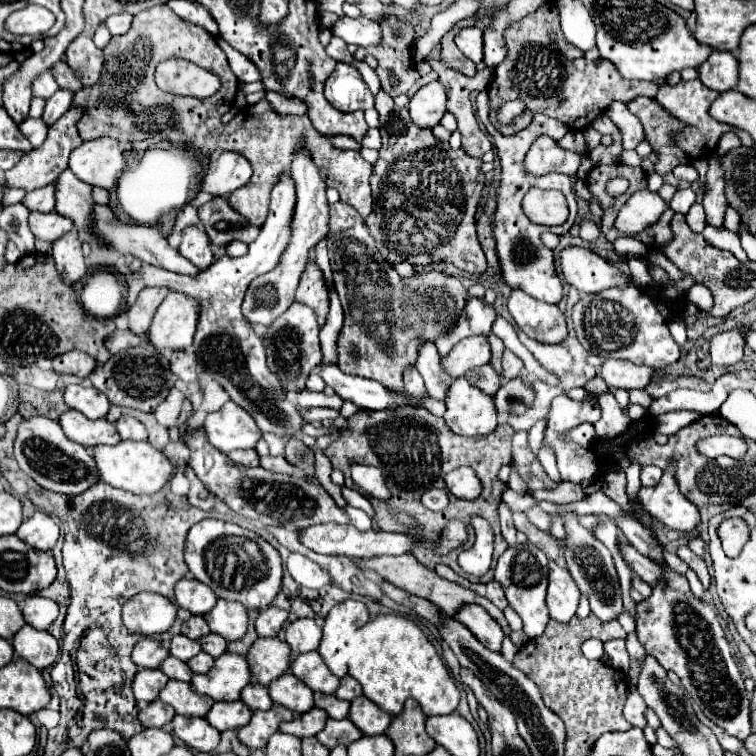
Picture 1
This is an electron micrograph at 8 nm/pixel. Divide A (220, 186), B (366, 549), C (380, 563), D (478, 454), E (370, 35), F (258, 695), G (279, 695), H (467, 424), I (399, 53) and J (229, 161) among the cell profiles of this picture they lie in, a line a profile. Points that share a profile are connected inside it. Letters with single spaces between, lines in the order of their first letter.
A J
B
C
D
E
F
G
H
I

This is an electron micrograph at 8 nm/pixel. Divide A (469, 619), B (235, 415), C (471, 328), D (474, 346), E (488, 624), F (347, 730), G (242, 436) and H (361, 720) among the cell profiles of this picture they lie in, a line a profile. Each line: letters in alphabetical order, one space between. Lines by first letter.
A E
B G
C
D
F
H

